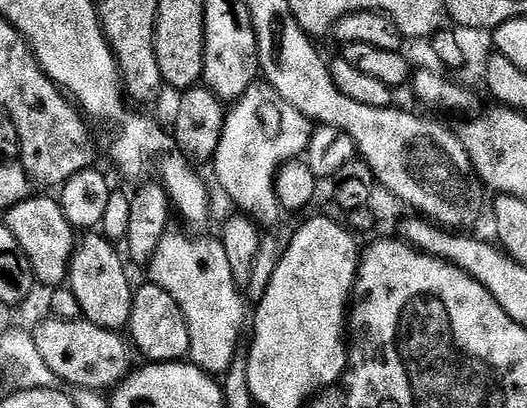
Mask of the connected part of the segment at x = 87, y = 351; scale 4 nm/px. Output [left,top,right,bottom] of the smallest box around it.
[32,316,130,392]

